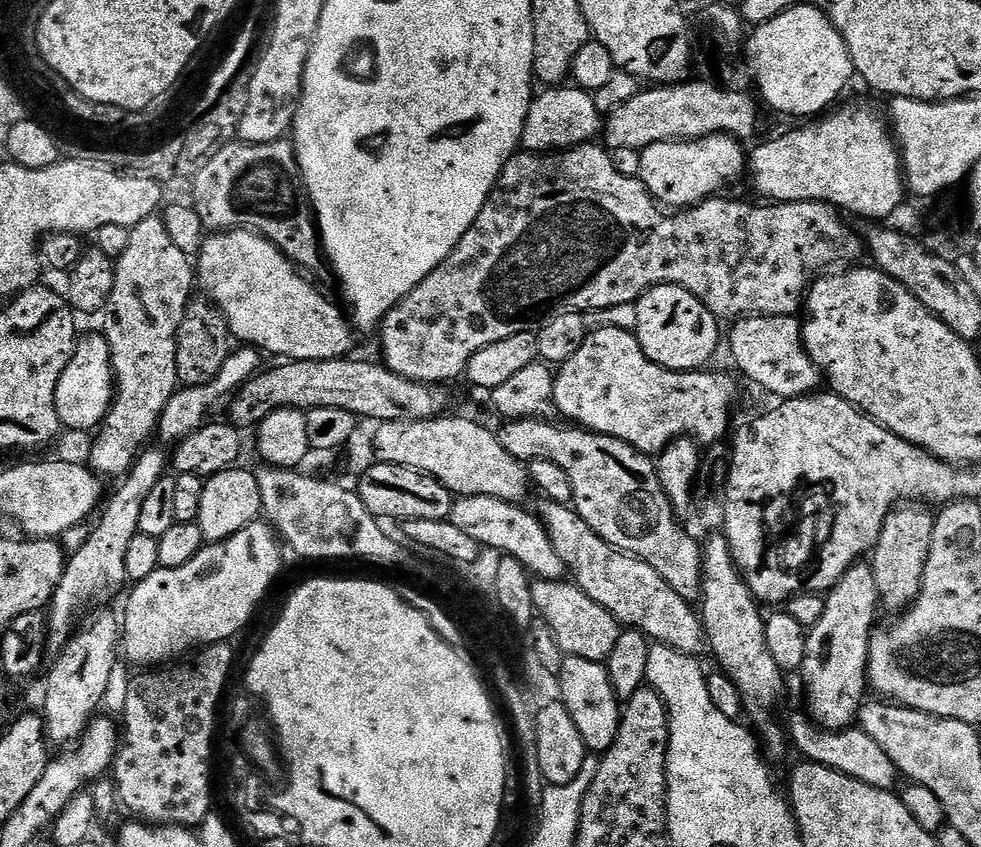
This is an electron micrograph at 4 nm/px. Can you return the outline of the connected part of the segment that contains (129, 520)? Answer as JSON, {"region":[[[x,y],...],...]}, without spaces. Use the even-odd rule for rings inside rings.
{"region":[[[145,447],[137,455],[131,468],[119,481],[119,484],[121,483],[120,489],[109,500],[107,497],[106,503],[99,513],[99,516],[101,515],[100,521],[97,522],[96,529],[89,534],[88,541],[73,556],[71,553],[67,557],[62,578],[58,582],[46,609],[48,617],[47,651],[49,653],[59,653],[60,649],[68,644],[74,634],[74,625],[77,623],[78,617],[85,609],[92,606],[87,606],[87,604],[92,604],[95,600],[100,600],[103,596],[118,591],[123,584],[129,583],[124,565],[126,546],[130,542],[130,538],[134,538],[136,533],[140,531],[140,511],[142,510],[142,502],[146,502],[146,494],[150,494],[150,490],[165,475],[165,453],[163,456],[158,449],[152,447]]]}

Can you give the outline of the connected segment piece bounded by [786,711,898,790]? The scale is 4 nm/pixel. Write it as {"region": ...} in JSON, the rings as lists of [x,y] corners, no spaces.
{"region":[[[801,712],[794,713],[789,720],[786,720],[786,732],[791,743],[793,740],[797,750],[804,755],[801,757],[805,761],[833,768],[875,788],[892,790],[897,787],[895,784],[898,773],[894,762],[888,757],[886,750],[882,750],[882,746],[878,746],[878,742],[874,742],[874,738],[870,738],[870,734],[866,734],[863,728],[851,726],[843,731],[832,731],[820,727],[810,715]]]}

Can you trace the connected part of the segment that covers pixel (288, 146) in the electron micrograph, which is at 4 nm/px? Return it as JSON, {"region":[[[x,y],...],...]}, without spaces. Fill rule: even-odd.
{"region":[[[285,138],[261,144],[235,143],[225,143],[223,146],[217,147],[208,157],[208,161],[196,171],[195,177],[191,181],[193,184],[190,200],[198,218],[202,218],[205,229],[246,228],[259,232],[261,236],[271,240],[293,264],[301,269],[318,267],[320,260],[322,264],[320,234],[316,227],[312,201],[308,199],[308,189],[304,187],[296,149],[291,139]]]}

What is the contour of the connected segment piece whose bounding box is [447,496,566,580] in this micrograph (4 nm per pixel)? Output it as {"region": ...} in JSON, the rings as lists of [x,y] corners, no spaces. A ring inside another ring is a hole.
{"region":[[[462,496],[453,499],[448,515],[449,522],[458,526],[458,530],[470,534],[474,542],[485,549],[497,548],[504,556],[513,556],[527,568],[533,577],[543,580],[559,580],[566,569],[562,558],[554,550],[548,532],[535,515],[523,512],[515,503],[499,500],[493,496]]]}

